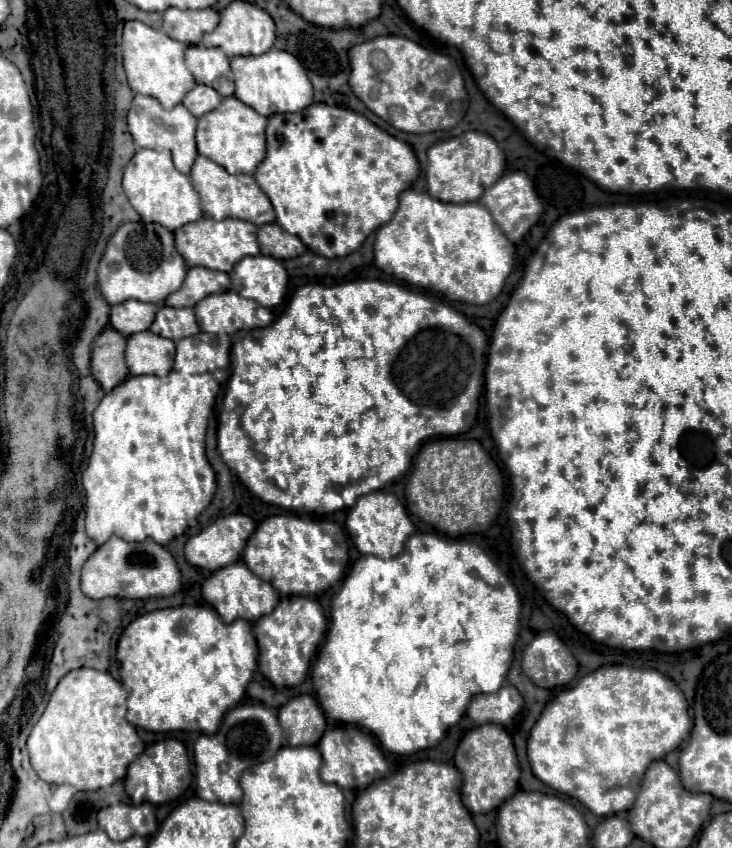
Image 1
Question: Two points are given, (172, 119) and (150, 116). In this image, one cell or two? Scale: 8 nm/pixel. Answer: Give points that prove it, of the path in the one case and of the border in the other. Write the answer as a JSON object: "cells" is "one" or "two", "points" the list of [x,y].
{"cells":"one","points":[[161,114]]}

